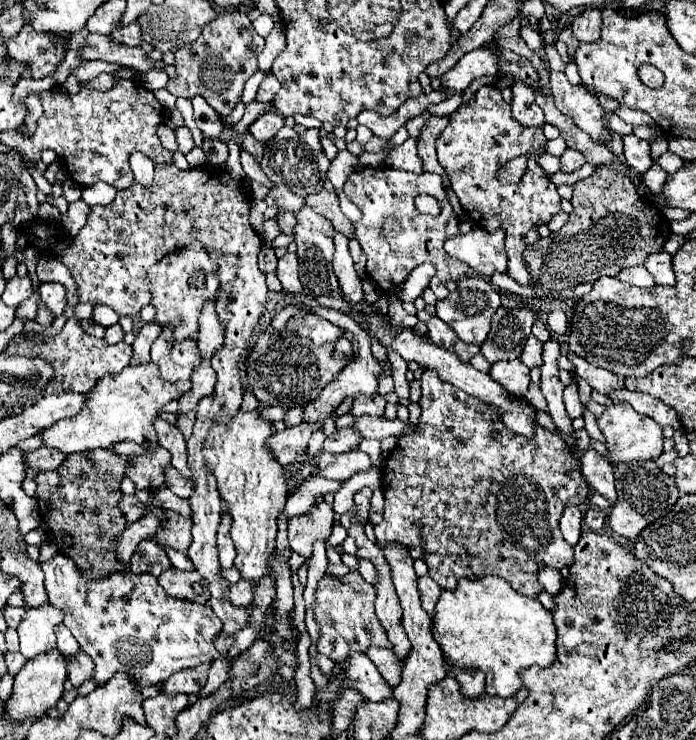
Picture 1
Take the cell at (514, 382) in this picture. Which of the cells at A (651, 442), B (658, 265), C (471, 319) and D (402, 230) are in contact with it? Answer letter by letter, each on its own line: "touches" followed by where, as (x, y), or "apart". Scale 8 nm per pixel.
A: apart
B: apart
C: apart
D: apart

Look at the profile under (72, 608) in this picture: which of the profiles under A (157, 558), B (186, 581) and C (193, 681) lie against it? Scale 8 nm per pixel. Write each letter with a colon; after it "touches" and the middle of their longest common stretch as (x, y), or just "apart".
A: touches (143, 573)
B: touches (189, 601)
C: touches (184, 669)

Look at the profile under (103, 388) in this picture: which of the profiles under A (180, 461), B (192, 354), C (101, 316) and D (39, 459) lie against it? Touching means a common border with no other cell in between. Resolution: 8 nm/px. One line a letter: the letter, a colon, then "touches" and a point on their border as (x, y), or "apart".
A: touches (155, 429)
B: touches (164, 378)
C: apart
D: touches (55, 449)

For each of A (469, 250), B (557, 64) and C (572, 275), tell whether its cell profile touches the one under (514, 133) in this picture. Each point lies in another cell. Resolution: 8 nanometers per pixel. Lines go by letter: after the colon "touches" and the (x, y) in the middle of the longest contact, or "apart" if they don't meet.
A: touches (504, 240)
B: apart
C: touches (526, 264)

